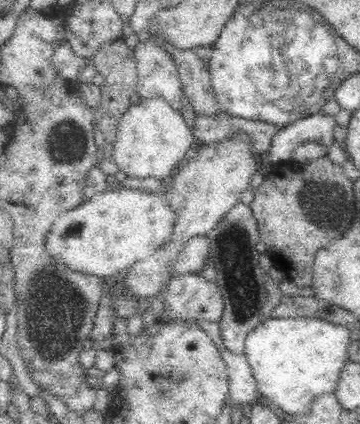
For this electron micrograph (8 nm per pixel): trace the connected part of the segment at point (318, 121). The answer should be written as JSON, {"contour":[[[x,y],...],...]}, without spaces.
{"contour":[[[322,110],[285,124],[272,138],[268,159],[276,166],[282,161],[291,160],[293,151],[307,142],[326,146],[334,143],[334,128],[337,124],[336,115],[325,114]]]}

